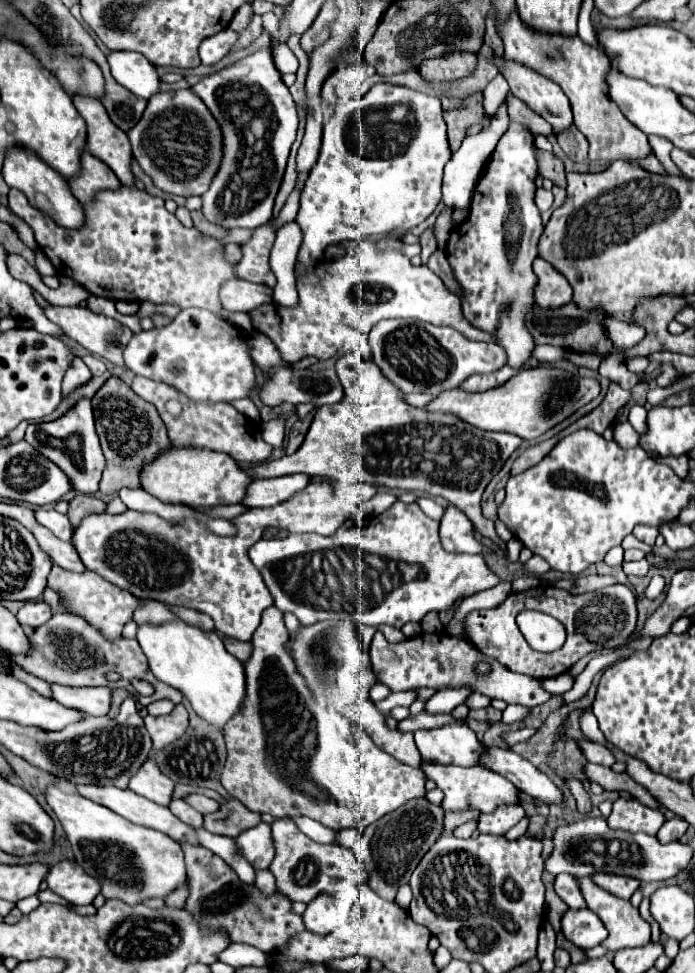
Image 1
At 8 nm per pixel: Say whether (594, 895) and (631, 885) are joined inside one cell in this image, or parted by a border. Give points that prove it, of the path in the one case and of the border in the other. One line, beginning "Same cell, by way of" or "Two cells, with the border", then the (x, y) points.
Two cells, with the border (592, 876), (594, 882), (600, 888), (607, 890), (618, 898), (630, 901)

